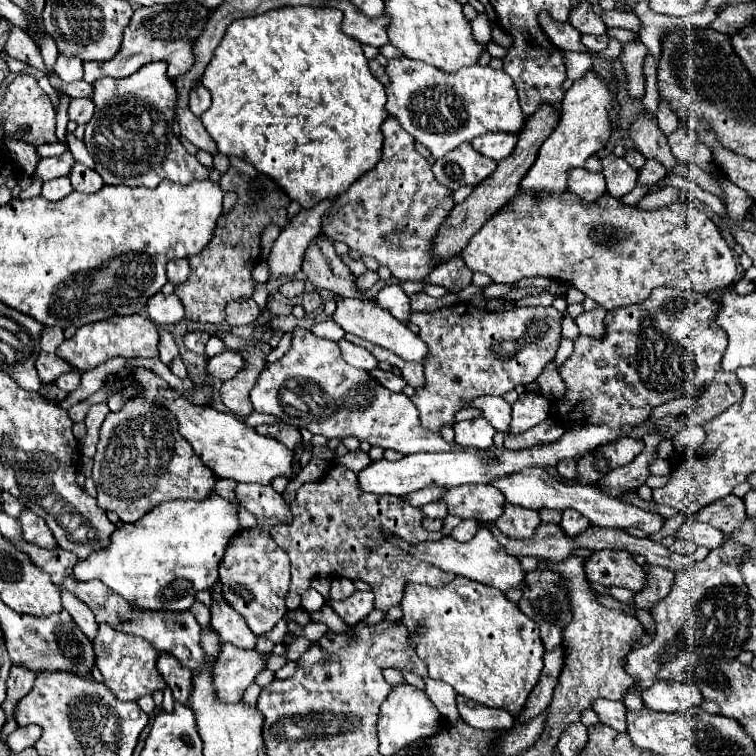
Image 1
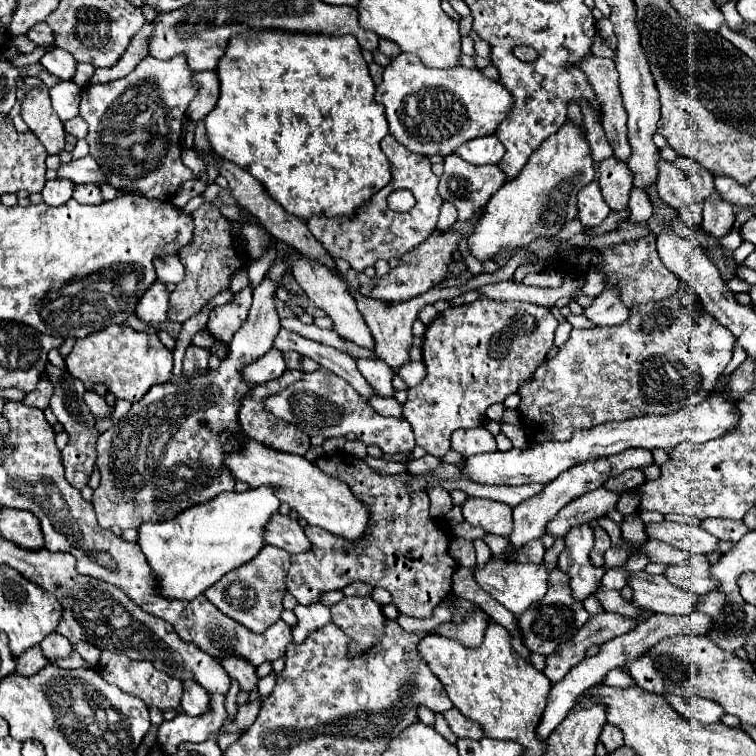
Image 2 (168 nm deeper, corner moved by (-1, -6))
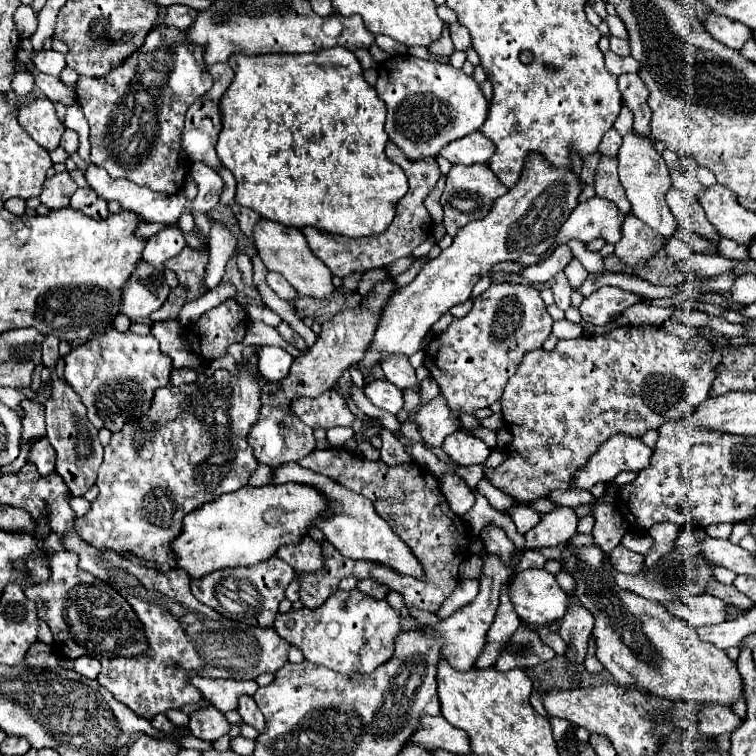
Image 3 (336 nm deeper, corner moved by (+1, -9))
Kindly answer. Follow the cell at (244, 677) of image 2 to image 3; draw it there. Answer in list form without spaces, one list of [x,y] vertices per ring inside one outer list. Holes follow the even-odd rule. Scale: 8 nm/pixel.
[[[242,696],[242,698],[240,698],[240,708],[238,708],[238,712],[240,712],[244,724],[250,724],[252,728],[256,728],[258,734],[262,734],[262,732],[266,730],[266,720],[264,720],[262,712],[258,710],[258,706],[256,706],[256,702],[254,702],[252,698]]]

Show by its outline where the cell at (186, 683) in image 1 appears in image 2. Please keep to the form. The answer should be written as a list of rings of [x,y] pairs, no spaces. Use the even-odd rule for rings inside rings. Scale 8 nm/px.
[[[184,679],[184,693],[182,693],[182,711],[186,715],[202,715],[204,711],[208,711],[208,697],[204,687],[200,687],[200,683],[192,683],[192,679]]]

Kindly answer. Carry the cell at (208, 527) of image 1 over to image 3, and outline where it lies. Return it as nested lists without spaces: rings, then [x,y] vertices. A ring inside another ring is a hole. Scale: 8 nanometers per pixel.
[[[266,484],[260,488],[244,486],[240,490],[222,494],[218,500],[208,502],[200,506],[198,510],[186,514],[182,534],[174,540],[174,552],[176,552],[176,566],[184,568],[192,578],[198,578],[202,574],[222,570],[222,568],[234,568],[234,566],[254,566],[258,562],[264,562],[272,556],[276,556],[278,548],[284,544],[298,544],[302,538],[308,536],[308,532],[316,526],[316,520],[330,518],[332,506],[326,494],[316,490],[314,486],[306,484]]]

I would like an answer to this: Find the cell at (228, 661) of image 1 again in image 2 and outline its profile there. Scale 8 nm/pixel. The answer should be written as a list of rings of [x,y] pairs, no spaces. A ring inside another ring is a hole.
[[[208,695],[210,697],[210,709],[204,715],[190,717],[190,715],[176,715],[172,721],[164,721],[158,729],[156,743],[160,743],[160,749],[168,755],[176,751],[176,747],[184,741],[200,743],[208,739],[208,735],[216,733],[226,719],[226,695]]]

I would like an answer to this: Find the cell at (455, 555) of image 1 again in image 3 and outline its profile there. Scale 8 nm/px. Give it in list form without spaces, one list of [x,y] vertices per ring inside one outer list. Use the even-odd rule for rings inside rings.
[[[538,568],[514,574],[510,582],[510,598],[516,614],[534,624],[558,622],[568,610],[568,598],[556,578]]]

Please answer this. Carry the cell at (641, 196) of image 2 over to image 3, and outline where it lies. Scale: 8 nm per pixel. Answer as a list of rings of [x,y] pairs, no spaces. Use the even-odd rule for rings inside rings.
[[[628,214],[622,230],[622,240],[614,246],[614,254],[620,258],[624,266],[634,268],[646,264],[664,246],[666,246],[666,238],[662,238],[642,220]]]

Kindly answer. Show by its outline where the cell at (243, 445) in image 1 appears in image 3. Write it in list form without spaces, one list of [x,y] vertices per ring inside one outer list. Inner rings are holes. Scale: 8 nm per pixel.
[[[290,462],[286,466],[278,466],[274,468],[274,478],[272,478],[272,484],[284,484],[284,482],[300,482],[300,484],[310,484],[318,490],[322,490],[330,500],[332,500],[332,506],[334,506],[334,516],[330,520],[322,520],[318,522],[318,528],[324,532],[326,540],[338,550],[342,552],[346,558],[352,558],[352,560],[372,560],[372,562],[378,562],[378,564],[384,564],[384,566],[390,566],[392,570],[400,572],[400,574],[406,574],[406,576],[414,576],[418,580],[424,580],[424,570],[422,570],[422,564],[420,560],[412,554],[412,550],[392,532],[392,528],[388,526],[386,520],[382,520],[372,502],[366,500],[362,494],[356,494],[340,484],[336,484],[332,478],[326,478],[324,474],[318,474],[318,472],[310,472],[306,468],[300,468],[298,464]]]

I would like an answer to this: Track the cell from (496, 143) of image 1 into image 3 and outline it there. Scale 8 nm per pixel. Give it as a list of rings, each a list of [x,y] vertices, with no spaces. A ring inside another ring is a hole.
[[[480,132],[468,134],[466,138],[458,138],[440,150],[440,156],[450,160],[452,164],[484,164],[488,162],[490,154],[494,154],[494,144],[486,140]]]

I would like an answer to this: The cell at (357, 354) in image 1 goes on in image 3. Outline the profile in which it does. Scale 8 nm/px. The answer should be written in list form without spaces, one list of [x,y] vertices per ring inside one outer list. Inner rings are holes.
[[[374,380],[374,382],[368,382],[366,388],[364,388],[368,400],[378,406],[378,408],[384,408],[392,414],[398,414],[404,406],[404,394],[402,390],[398,390],[396,386],[390,386],[390,382],[386,380]]]

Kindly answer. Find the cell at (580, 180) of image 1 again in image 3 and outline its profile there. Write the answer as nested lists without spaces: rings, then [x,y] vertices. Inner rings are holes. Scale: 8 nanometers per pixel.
[[[594,196],[576,206],[576,210],[562,226],[556,244],[562,244],[570,238],[578,238],[582,242],[602,238],[608,244],[616,244],[622,238],[624,218],[626,214],[620,214],[614,202]]]

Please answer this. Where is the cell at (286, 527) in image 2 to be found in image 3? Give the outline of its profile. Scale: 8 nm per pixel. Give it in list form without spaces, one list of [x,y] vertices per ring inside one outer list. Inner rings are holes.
[[[304,538],[298,546],[282,546],[276,556],[290,564],[298,574],[314,574],[324,568],[322,546],[316,544],[312,538]]]

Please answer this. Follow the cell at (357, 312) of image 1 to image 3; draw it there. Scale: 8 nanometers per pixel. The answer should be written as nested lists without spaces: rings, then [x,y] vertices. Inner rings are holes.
[[[260,218],[254,226],[254,246],[258,250],[258,256],[262,258],[264,266],[272,272],[282,274],[300,296],[312,296],[312,298],[326,298],[334,294],[332,286],[332,274],[328,266],[322,266],[314,254],[310,254],[310,248],[306,246],[306,238],[300,234],[298,228],[284,226],[280,222],[264,220]]]

